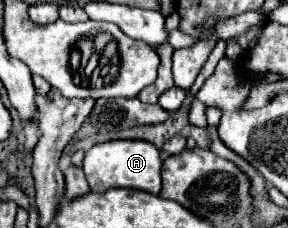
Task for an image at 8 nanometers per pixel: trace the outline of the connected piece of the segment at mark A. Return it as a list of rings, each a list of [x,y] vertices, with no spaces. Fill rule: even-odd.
[[[118,139],[118,141],[98,143],[86,151],[82,169],[84,169],[84,175],[90,183],[90,191],[106,191],[110,187],[126,187],[126,189],[140,189],[140,191],[148,191],[148,193],[158,195],[162,189],[160,149],[156,149],[148,141]]]

